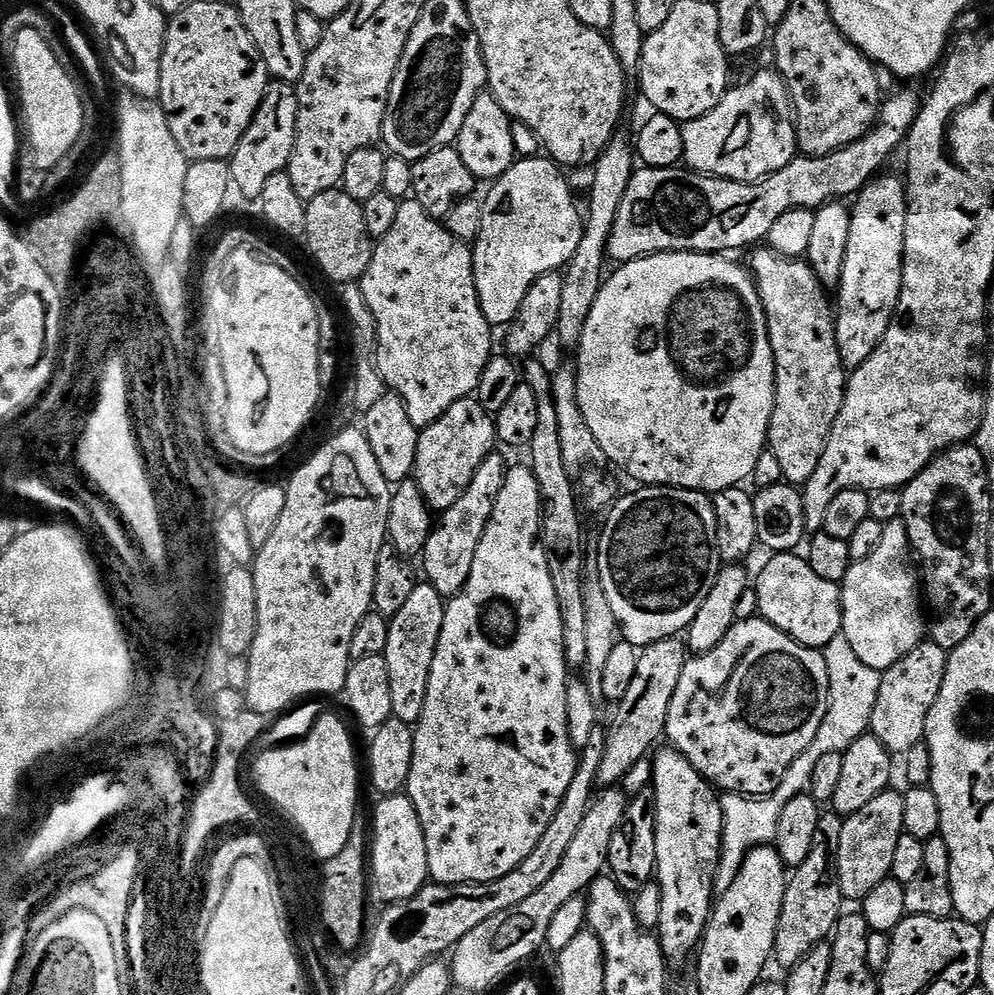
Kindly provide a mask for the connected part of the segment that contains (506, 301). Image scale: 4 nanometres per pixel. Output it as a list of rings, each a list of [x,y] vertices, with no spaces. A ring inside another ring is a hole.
[[[520,158],[489,187],[492,189],[488,197],[483,197],[482,234],[478,234],[474,242],[472,261],[478,302],[482,306],[482,314],[486,314],[493,326],[511,325],[520,313],[522,298],[526,298],[530,286],[534,286],[539,276],[560,272],[574,258],[574,250],[578,250],[582,242],[585,217],[581,209],[580,212],[576,209],[572,188],[563,174],[561,165],[551,158]]]

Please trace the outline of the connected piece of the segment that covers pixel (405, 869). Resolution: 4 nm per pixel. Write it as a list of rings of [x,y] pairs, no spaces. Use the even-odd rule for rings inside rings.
[[[406,794],[385,796],[379,801],[372,816],[374,839],[370,844],[370,888],[384,899],[385,905],[397,904],[399,900],[414,898],[429,883],[426,838],[414,810],[414,802]]]

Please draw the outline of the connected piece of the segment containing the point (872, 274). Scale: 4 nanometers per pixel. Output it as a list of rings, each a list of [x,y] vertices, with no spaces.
[[[881,175],[859,192],[851,213],[849,245],[846,246],[846,262],[838,289],[840,304],[838,300],[835,313],[838,354],[842,354],[842,362],[848,370],[862,366],[882,342],[890,322],[896,317],[904,285],[908,189],[899,175],[887,175]]]

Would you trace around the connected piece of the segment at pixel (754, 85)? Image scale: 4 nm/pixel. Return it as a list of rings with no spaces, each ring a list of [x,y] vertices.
[[[760,70],[745,84],[729,87],[724,100],[697,120],[683,125],[683,163],[704,176],[721,176],[724,180],[755,182],[765,180],[796,159],[796,121],[792,95],[779,72]]]

